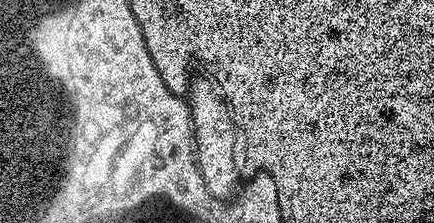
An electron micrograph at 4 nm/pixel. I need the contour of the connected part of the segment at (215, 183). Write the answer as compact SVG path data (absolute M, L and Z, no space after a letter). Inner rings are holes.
M197 77L189 84L187 102L192 118L193 144L200 176L212 196L230 200L238 192L241 183L236 153L239 131L233 115L226 102L223 102L217 87L205 77Z

